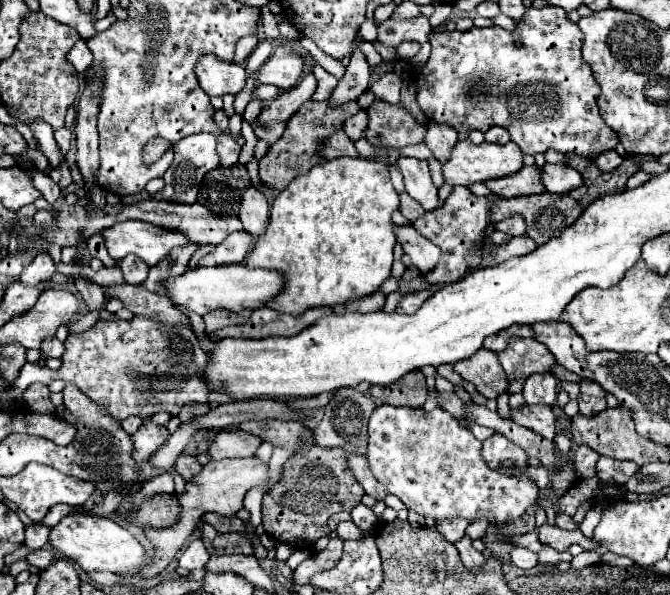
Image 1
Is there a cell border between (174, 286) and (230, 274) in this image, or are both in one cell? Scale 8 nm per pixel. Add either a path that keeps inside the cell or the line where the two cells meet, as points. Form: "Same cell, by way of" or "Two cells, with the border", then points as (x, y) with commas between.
Same cell, by way of (202, 281)

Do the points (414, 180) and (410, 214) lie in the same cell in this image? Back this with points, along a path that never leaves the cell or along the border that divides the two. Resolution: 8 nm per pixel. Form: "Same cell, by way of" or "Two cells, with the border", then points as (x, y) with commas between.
Two cells, with the border (405, 192), (407, 192), (411, 197), (413, 197), (415, 201), (418, 201), (423, 206), (423, 209), (425, 209), (426, 212)

